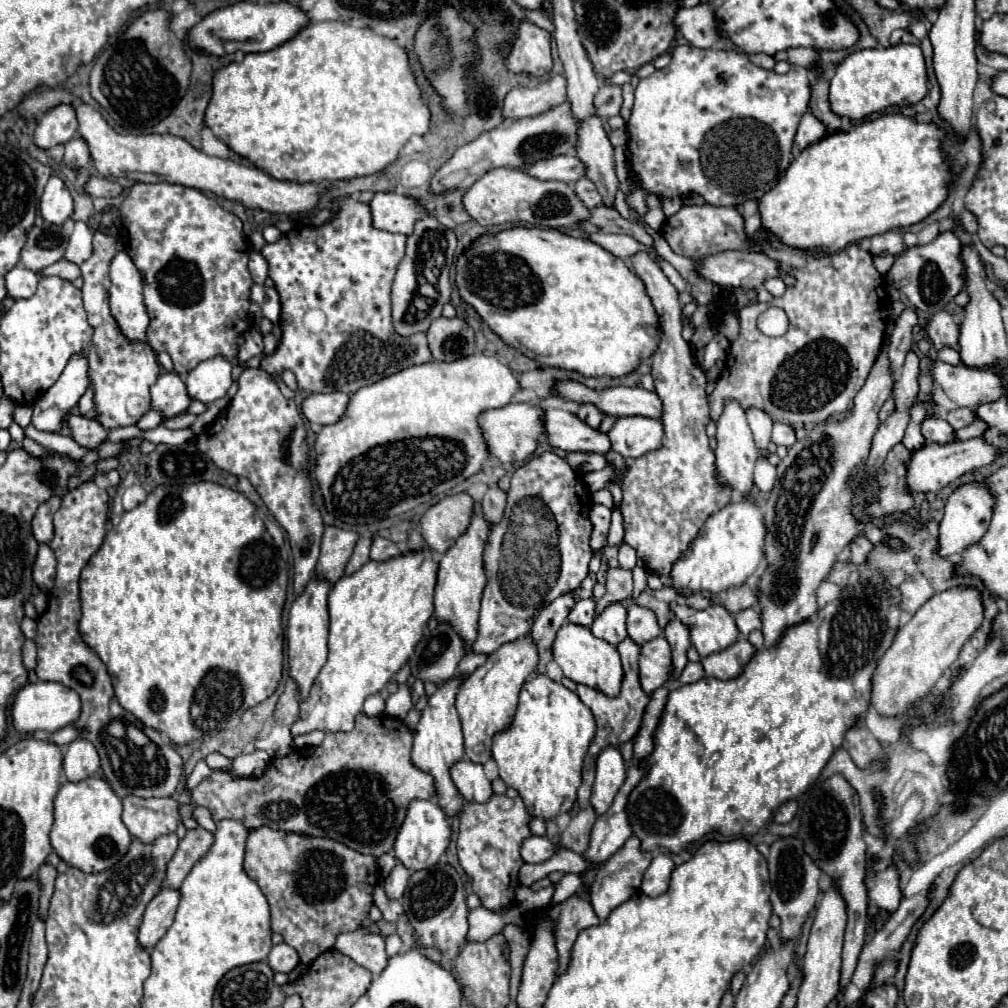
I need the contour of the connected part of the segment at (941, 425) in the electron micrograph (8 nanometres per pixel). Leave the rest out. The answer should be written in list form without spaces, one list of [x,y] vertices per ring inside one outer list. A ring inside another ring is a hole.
[[[928,414],[928,418],[924,418],[924,422],[922,422],[922,434],[924,434],[926,440],[936,442],[936,444],[948,444],[954,438],[952,426],[946,420],[936,418],[932,414]]]

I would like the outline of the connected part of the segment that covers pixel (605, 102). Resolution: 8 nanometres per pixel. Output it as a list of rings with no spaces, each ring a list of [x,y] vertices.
[[[602,84],[596,98],[594,98],[594,104],[596,104],[596,110],[598,110],[600,118],[610,118],[610,116],[618,114],[620,106],[622,106],[622,90],[620,90],[620,86]]]

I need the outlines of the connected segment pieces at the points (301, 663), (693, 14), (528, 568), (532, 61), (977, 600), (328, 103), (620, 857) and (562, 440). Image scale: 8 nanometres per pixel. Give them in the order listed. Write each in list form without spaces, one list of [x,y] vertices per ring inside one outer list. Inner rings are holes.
[[[318,578],[310,580],[306,590],[294,600],[288,616],[288,666],[290,666],[290,678],[296,682],[300,698],[308,696],[308,690],[312,682],[316,680],[316,674],[326,662],[328,656],[328,592],[330,584],[322,582]]]
[[[698,4],[694,8],[680,8],[676,12],[674,22],[678,34],[682,34],[696,48],[712,48],[716,42],[720,42],[714,10],[708,4]]]
[[[544,452],[540,456],[534,456],[530,462],[520,466],[512,476],[512,486],[508,490],[508,506],[504,512],[504,518],[500,524],[490,526],[490,536],[484,550],[484,570],[486,570],[486,588],[482,594],[482,606],[480,606],[480,628],[478,628],[478,640],[474,642],[474,652],[490,654],[498,650],[506,642],[514,642],[528,634],[532,620],[538,616],[538,612],[554,602],[560,594],[574,592],[580,582],[588,576],[588,564],[590,564],[590,532],[592,522],[588,518],[588,512],[592,508],[592,494],[582,480],[582,474],[572,470],[564,458],[560,458],[554,452]],[[512,512],[526,512],[520,524],[510,524]]]
[[[524,20],[520,22],[520,34],[508,50],[504,64],[514,74],[532,74],[532,78],[542,78],[552,70],[552,52],[550,52],[552,34],[538,28],[536,24]]]
[[[974,586],[948,588],[922,604],[912,620],[898,630],[892,646],[878,662],[872,678],[872,706],[878,710],[878,714],[884,718],[898,716],[906,712],[916,700],[926,696],[938,678],[942,678],[958,660],[962,646],[980,628],[982,620],[982,592]]]
[[[308,22],[300,34],[278,46],[276,50],[268,50],[264,54],[246,54],[242,62],[232,62],[220,70],[216,70],[212,80],[212,98],[208,102],[204,124],[214,132],[218,140],[222,140],[236,156],[246,158],[252,166],[264,170],[276,180],[292,180],[292,182],[336,182],[350,180],[358,176],[368,176],[384,170],[398,158],[398,150],[410,140],[410,136],[422,136],[430,126],[430,110],[420,100],[420,90],[414,82],[412,70],[408,66],[408,58],[402,46],[394,40],[374,34],[368,28],[354,28],[342,22]]]
[[[630,836],[630,838],[624,842],[624,846],[622,846],[616,854],[612,854],[612,858],[610,858],[606,864],[602,864],[602,868],[600,868],[598,874],[596,874],[594,884],[590,886],[590,904],[592,904],[592,908],[594,908],[594,912],[596,912],[596,916],[598,916],[600,920],[606,920],[608,914],[610,914],[616,906],[620,906],[622,902],[626,902],[628,898],[632,898],[632,896],[638,892],[640,882],[642,882],[642,874],[644,874],[644,870],[646,870],[646,868],[650,866],[650,862],[652,862],[652,856],[650,856],[650,854],[652,854],[652,852],[642,850],[640,838]]]
[[[546,408],[544,416],[544,436],[552,448],[566,452],[598,452],[606,454],[610,450],[610,440],[606,434],[580,422],[574,414]]]

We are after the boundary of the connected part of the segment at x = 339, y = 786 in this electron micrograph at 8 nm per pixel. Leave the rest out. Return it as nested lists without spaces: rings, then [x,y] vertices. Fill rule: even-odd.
[[[358,714],[354,730],[326,734],[320,746],[296,748],[292,754],[284,758],[272,758],[262,776],[234,778],[228,770],[212,770],[212,774],[206,780],[202,780],[190,794],[192,802],[196,806],[208,808],[216,822],[232,818],[242,822],[248,830],[268,826],[272,830],[322,836],[322,838],[326,836],[344,842],[348,848],[360,854],[380,856],[392,850],[396,832],[406,816],[408,804],[416,798],[428,800],[434,796],[432,776],[418,770],[410,762],[410,750],[412,750],[412,730],[402,720],[390,716],[370,718],[366,714]]]

